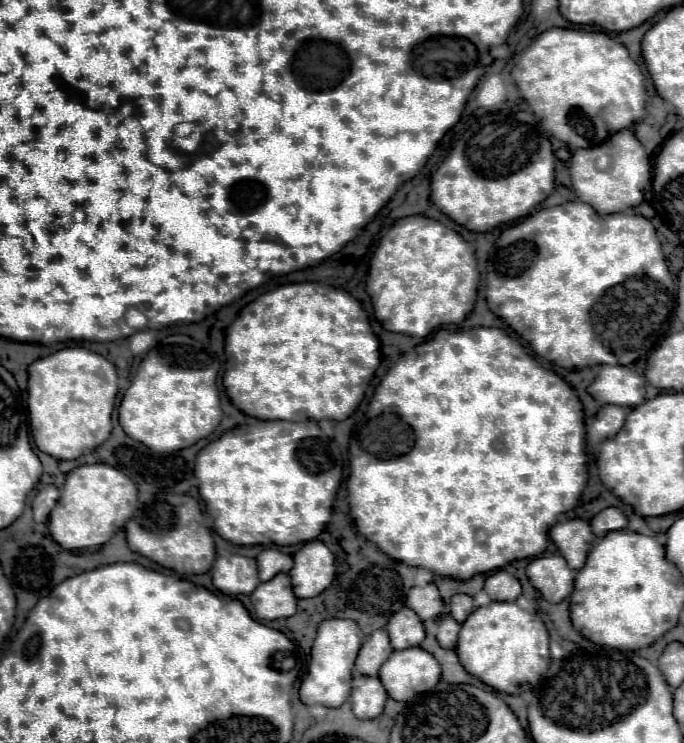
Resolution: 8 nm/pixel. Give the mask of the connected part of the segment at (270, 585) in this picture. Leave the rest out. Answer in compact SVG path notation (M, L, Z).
M277 574L269 582L261 582L249 596L259 620L277 620L295 614L297 598L293 596L289 576Z

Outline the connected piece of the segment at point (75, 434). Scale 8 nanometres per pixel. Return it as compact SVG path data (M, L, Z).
M63 348L47 358L39 358L29 366L27 408L31 418L31 436L37 448L57 460L75 460L83 450L93 450L103 444L111 434L111 412L117 396L117 372L115 366L101 354L87 348Z

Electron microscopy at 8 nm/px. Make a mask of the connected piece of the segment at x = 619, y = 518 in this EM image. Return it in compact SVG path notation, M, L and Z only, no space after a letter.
M605 508L591 520L591 528L593 528L593 534L601 538L607 532L627 528L627 518L619 508Z

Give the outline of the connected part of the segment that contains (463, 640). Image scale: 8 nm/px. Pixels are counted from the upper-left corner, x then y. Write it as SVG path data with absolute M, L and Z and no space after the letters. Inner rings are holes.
M491 602L489 606L477 608L469 614L469 620L461 624L459 644L455 648L463 668L479 678L483 684L505 692L505 694L519 694L525 686L533 686L541 680L541 676L549 668L549 632L537 612L527 612L519 608L515 602Z

